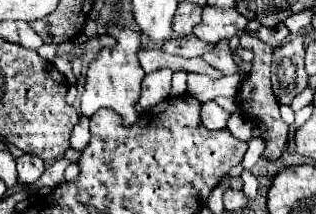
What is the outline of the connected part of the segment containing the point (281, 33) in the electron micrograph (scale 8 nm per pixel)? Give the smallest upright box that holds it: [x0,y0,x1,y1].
[257,22,289,48]

